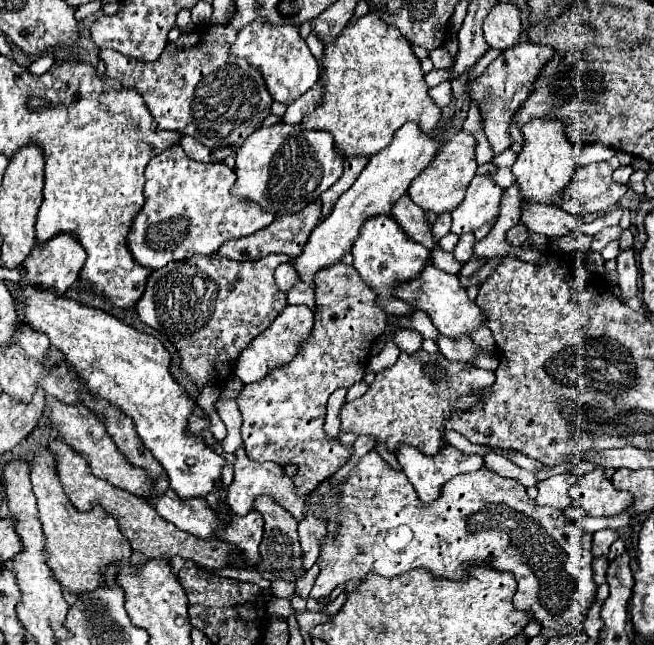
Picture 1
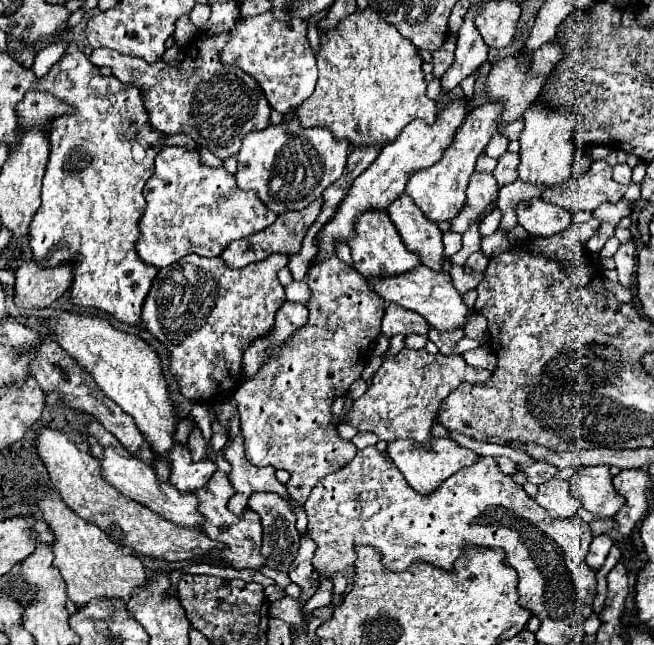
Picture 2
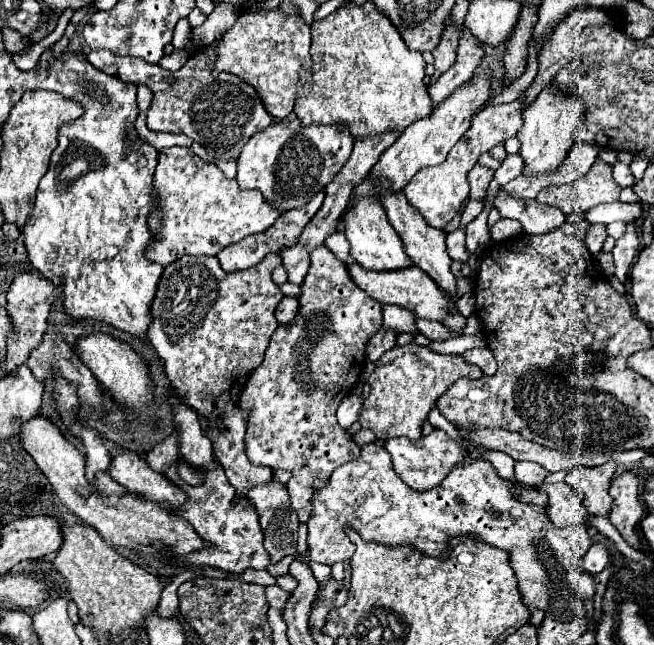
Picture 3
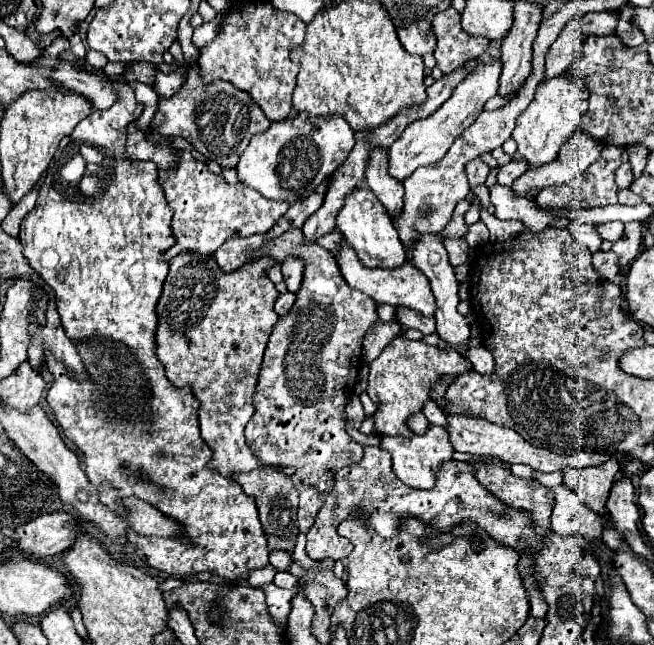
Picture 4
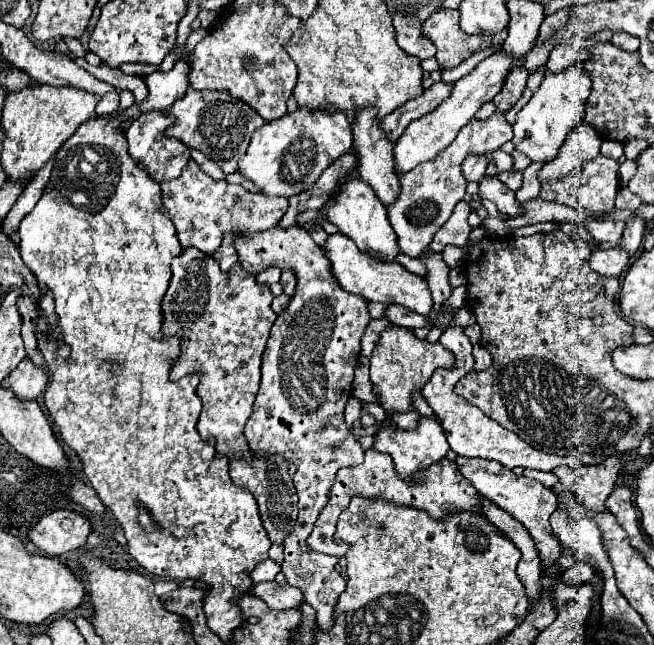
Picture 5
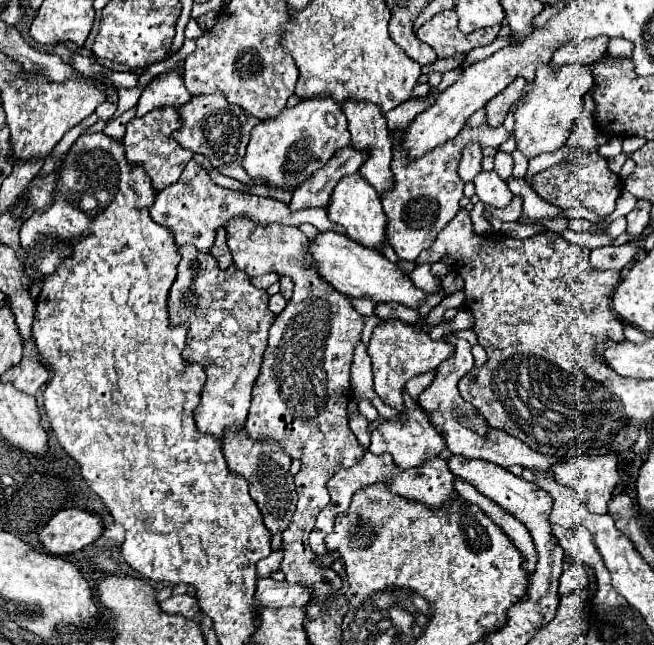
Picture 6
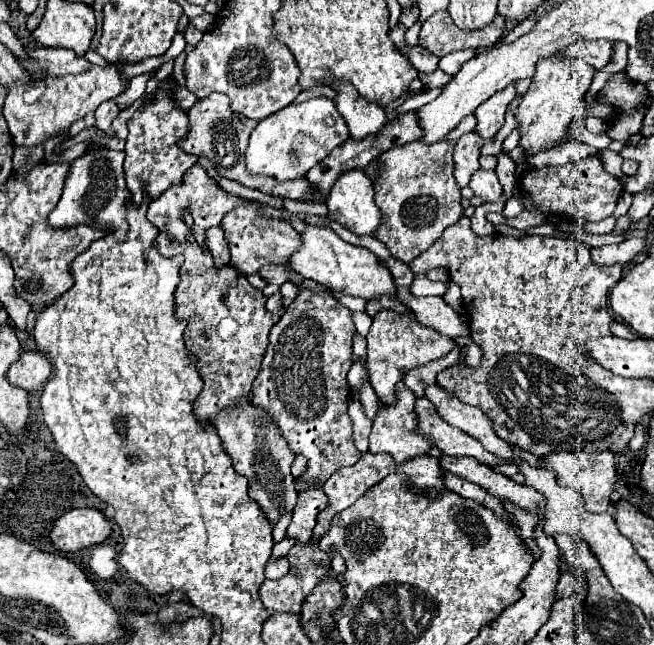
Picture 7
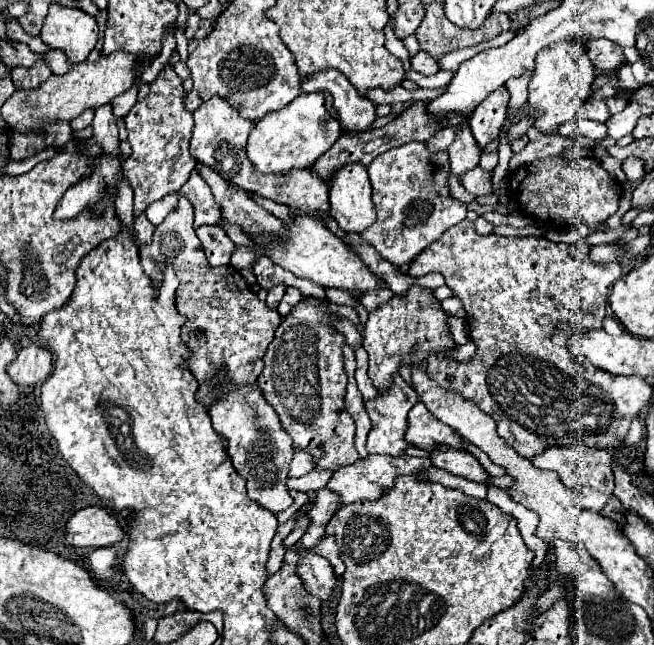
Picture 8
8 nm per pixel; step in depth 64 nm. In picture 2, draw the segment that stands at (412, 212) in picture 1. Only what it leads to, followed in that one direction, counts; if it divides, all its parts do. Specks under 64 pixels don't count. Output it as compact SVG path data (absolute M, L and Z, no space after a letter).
M398 198L390 204L388 216L400 232L404 244L418 252L422 264L432 270L440 270L440 262L444 258L442 250L442 232L436 222L430 222L418 206L414 206L412 198Z

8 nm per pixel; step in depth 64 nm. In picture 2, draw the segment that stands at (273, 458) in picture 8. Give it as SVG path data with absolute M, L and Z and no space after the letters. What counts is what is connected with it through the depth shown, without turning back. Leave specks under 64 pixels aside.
M272 492L252 494L248 506L262 518L262 556L266 558L266 566L278 572L288 572L298 552L298 530L292 508L284 498Z

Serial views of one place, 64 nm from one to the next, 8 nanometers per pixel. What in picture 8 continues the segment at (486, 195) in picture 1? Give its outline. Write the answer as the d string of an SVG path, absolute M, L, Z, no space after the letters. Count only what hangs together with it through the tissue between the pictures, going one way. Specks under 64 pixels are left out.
M462 130L458 138L448 146L448 154L450 154L452 174L460 180L466 170L472 170L474 166L478 166L482 150L478 142L474 142L474 136L470 134L470 130Z

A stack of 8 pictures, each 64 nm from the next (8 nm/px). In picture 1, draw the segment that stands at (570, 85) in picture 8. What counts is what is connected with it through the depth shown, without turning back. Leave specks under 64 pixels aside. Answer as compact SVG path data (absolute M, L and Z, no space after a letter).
M532 120L522 128L524 134L524 148L518 154L518 160L514 164L514 176L516 184L522 194L522 206L526 204L552 204L560 206L562 190L570 184L576 164L572 154L572 144L564 136L562 122L552 120Z

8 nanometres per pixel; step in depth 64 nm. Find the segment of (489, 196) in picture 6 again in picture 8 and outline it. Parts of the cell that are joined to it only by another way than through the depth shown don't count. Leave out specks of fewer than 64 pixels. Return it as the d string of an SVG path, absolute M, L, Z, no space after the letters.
M476 166L474 170L466 172L462 176L462 186L472 192L474 196L484 196L484 194L494 194L494 182L492 182L492 174L482 170L480 166Z

